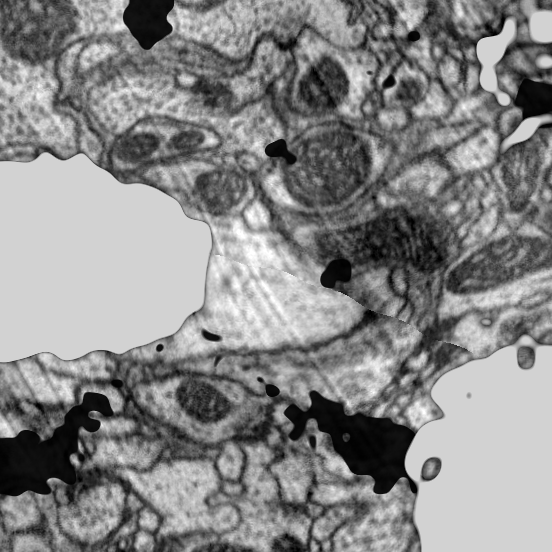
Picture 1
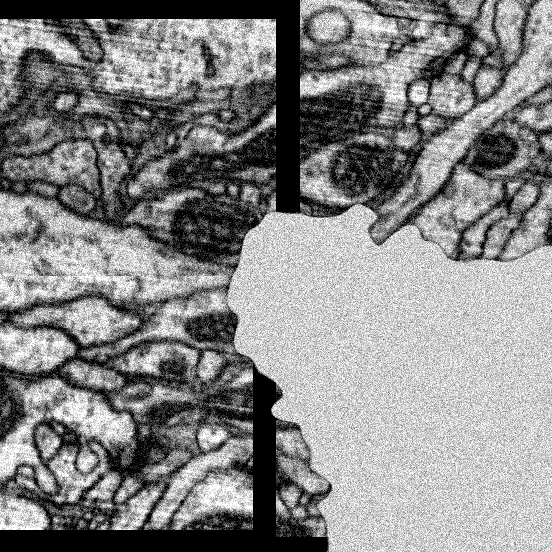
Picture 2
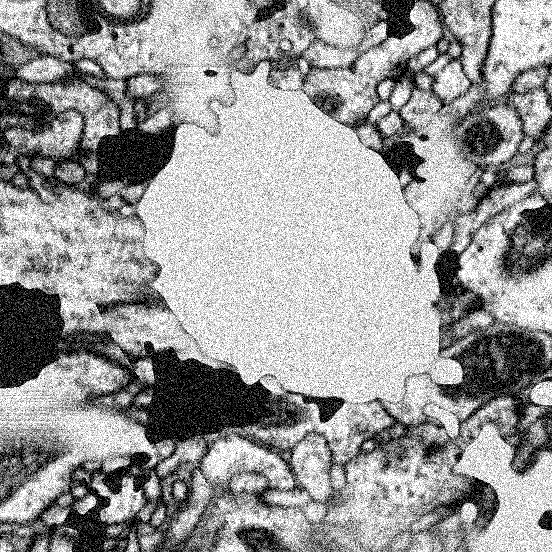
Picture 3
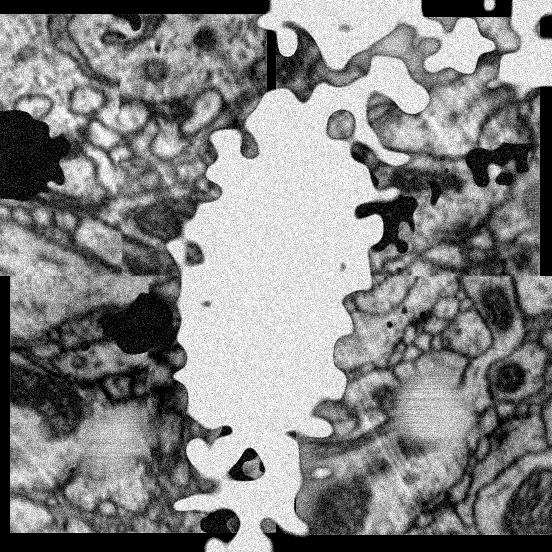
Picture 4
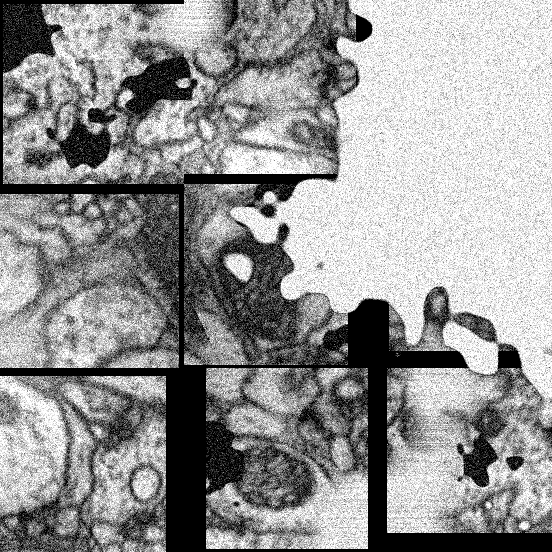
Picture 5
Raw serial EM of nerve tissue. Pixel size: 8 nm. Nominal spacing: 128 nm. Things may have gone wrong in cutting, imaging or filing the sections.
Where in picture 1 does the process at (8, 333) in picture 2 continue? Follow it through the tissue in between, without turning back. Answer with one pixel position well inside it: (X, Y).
(13, 374)

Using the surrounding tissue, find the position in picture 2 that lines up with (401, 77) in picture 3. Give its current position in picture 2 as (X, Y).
(433, 79)

